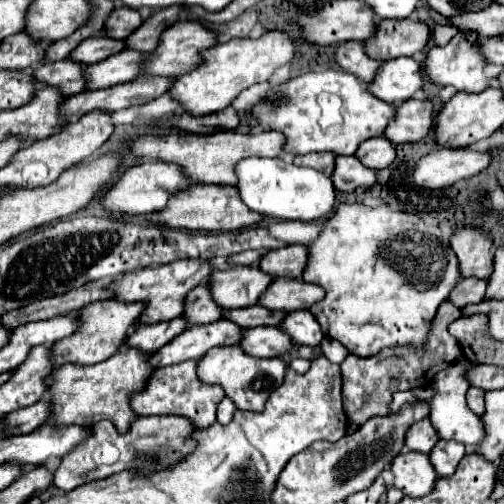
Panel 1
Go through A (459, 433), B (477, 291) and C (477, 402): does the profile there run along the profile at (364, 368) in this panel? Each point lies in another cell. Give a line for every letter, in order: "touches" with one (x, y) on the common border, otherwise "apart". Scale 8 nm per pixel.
A: touches (440, 371)
B: touches (453, 305)
C: apart

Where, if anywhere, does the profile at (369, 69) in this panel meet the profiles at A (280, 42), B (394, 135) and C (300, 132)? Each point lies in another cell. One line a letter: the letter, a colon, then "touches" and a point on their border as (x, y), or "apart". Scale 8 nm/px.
A: apart
B: apart
C: touches (353, 75)

